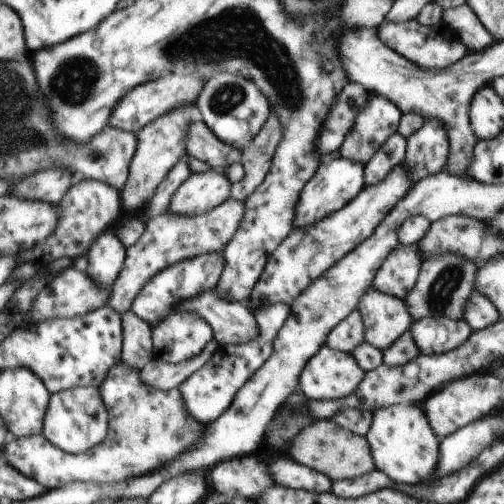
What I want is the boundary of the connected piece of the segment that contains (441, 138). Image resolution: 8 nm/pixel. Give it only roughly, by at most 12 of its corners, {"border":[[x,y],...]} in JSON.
{"border":[[438,118],[406,141],[403,163],[418,182],[444,170],[449,148]]}

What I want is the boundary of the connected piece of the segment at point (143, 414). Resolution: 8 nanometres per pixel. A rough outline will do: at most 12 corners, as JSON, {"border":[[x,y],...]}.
{"border":[[122,361],[99,391],[104,441],[70,454],[10,437],[6,462],[47,489],[142,478],[206,424],[178,389]]}

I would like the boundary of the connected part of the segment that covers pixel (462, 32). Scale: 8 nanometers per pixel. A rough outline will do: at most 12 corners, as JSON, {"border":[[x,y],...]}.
{"border":[[467,4],[442,19],[469,52],[496,42]]}

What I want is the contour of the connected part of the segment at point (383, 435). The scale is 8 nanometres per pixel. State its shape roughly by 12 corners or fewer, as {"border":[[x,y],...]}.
{"border":[[420,404],[374,411],[375,468],[398,484],[438,470],[440,440]]}

